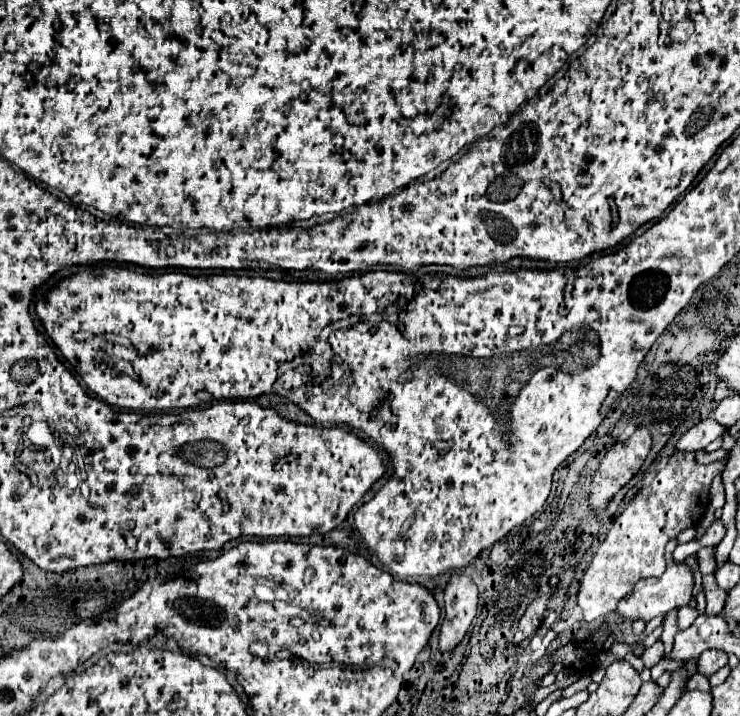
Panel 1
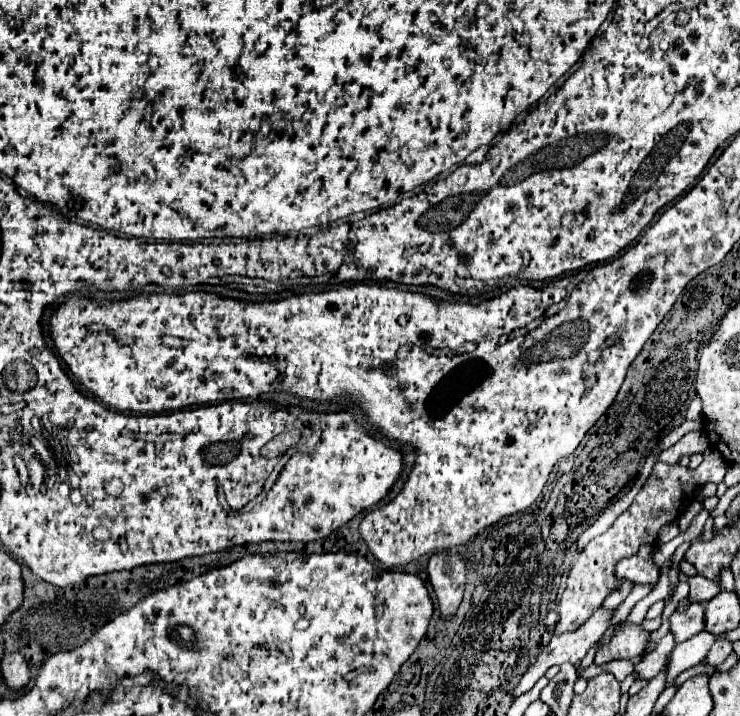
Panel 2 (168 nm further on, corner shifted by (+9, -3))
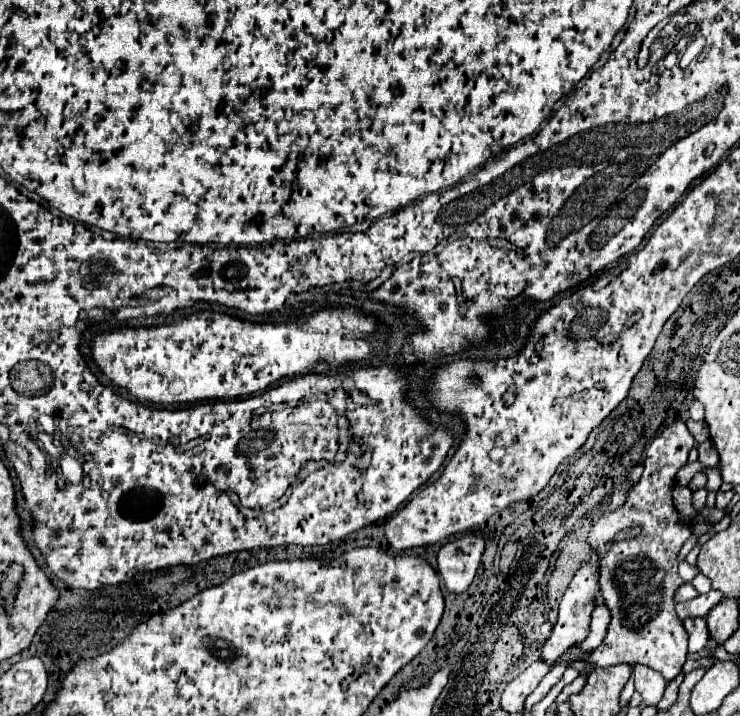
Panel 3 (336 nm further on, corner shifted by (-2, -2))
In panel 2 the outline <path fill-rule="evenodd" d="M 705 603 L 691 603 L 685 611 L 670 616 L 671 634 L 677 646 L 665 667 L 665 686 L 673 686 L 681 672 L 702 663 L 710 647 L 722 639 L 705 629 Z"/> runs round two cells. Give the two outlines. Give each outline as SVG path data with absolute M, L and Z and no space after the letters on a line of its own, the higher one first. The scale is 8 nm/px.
M691 603L685 612L675 611L670 616L671 634L677 644L705 630L705 605L705 603Z
M705 629L703 632L696 633L689 640L677 644L670 655L667 667L665 667L665 686L673 686L674 680L681 672L702 663L708 655L710 647L721 639L721 635L711 634Z

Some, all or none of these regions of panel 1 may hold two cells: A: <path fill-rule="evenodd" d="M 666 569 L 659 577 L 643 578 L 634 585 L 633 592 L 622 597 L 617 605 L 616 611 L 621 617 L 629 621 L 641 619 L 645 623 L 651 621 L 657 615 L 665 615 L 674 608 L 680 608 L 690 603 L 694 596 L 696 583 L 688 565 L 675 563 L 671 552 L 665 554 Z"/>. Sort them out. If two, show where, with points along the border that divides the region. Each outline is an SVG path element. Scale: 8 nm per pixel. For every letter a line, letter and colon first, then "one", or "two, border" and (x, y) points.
A: one

